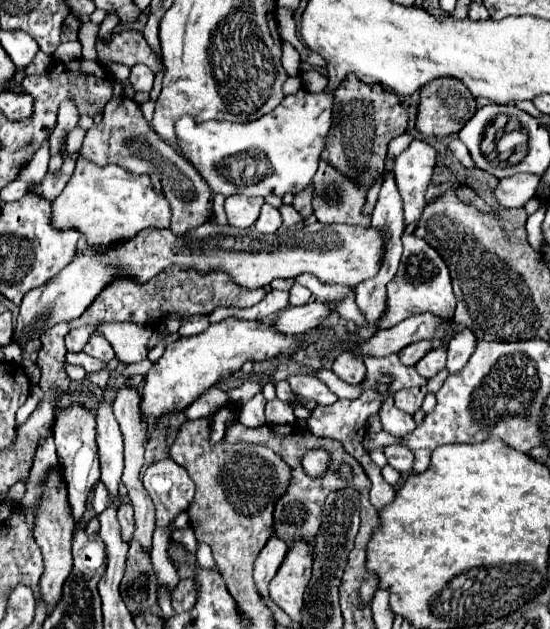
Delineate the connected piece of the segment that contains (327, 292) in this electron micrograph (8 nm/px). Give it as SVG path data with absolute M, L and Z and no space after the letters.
M299 275L295 279L295 283L307 287L321 301L333 301L333 303L337 303L335 311L343 319L353 321L357 327L365 325L365 316L355 305L355 293L353 293L353 289L343 287L343 285L325 285L321 281L315 281L313 275Z

